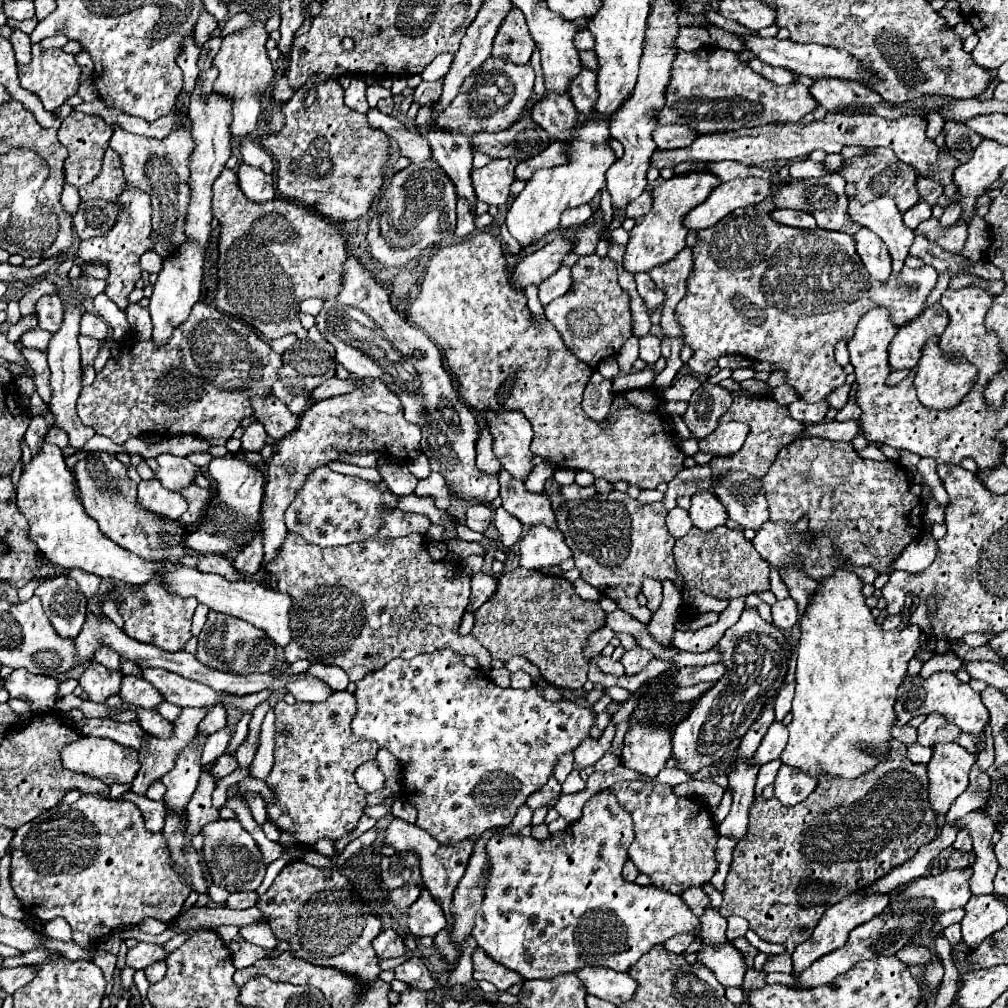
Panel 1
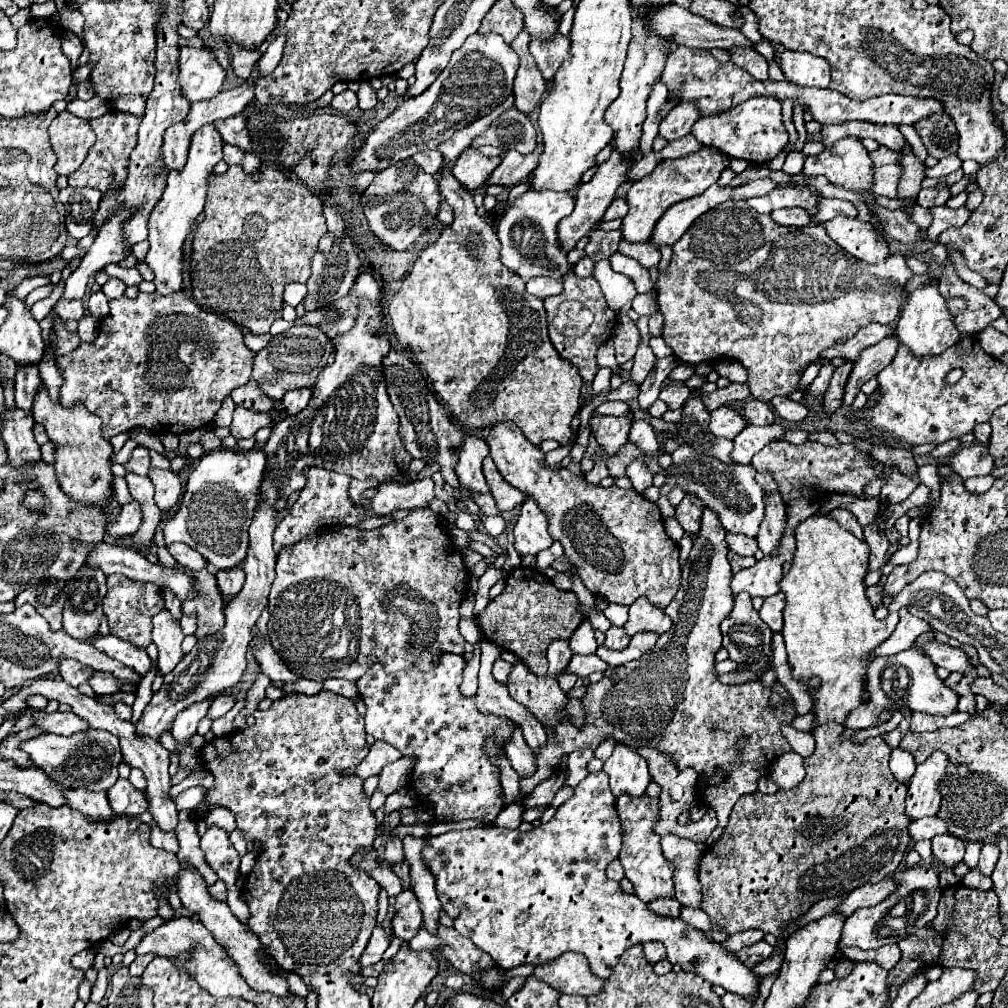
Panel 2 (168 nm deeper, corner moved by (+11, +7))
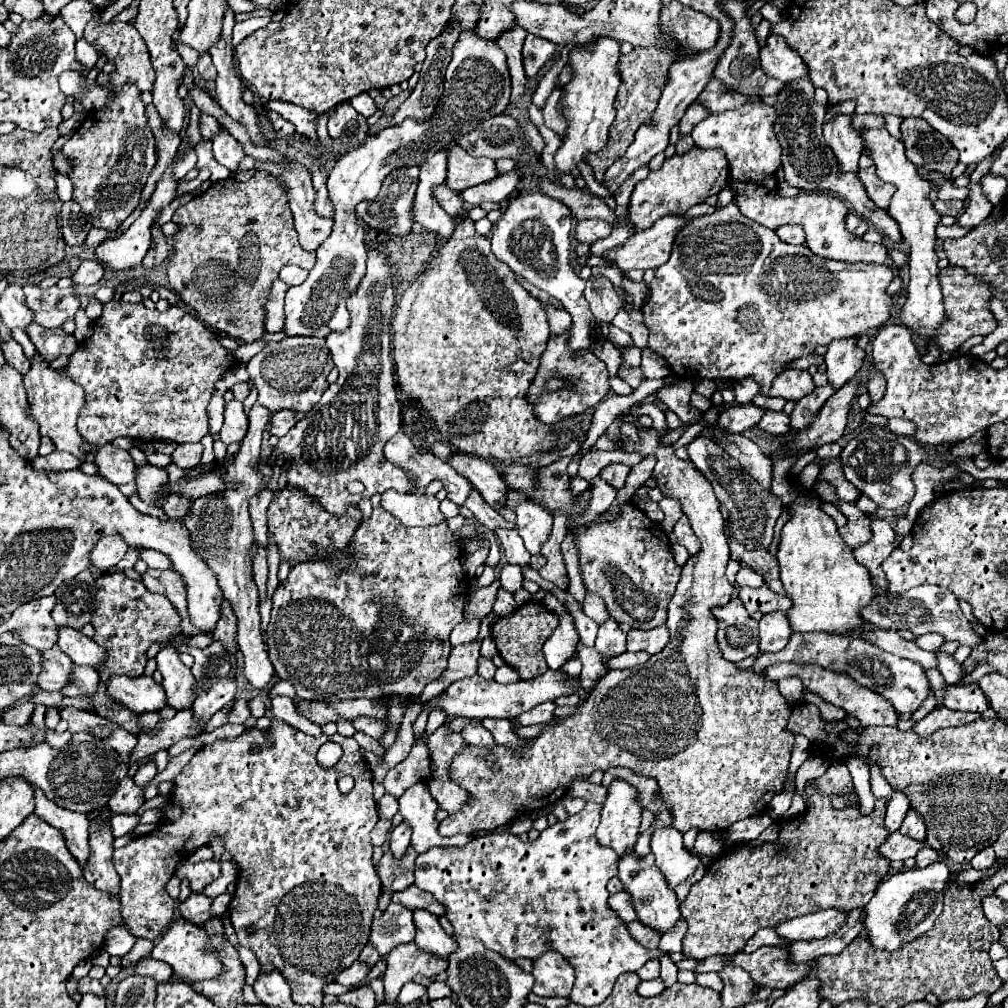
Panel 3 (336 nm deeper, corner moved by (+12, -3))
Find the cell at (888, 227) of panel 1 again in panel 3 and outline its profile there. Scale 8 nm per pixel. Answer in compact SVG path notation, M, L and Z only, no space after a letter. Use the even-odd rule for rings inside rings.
M835 115L823 125L823 137L833 149L841 173L859 171L859 157L863 151L863 141L859 131L851 125L851 115Z

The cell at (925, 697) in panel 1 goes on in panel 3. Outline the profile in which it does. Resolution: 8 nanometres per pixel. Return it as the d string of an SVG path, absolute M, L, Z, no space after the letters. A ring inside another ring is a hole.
M793 633L787 647L777 653L761 653L753 665L753 671L757 675L763 675L763 671L771 663L813 663L823 669L831 669L835 673L849 675L859 685L883 695L889 699L897 713L913 713L919 709L919 705L925 701L929 693L929 683L925 677L925 671L909 659L885 653L883 649L855 637L855 635L827 635L827 633Z

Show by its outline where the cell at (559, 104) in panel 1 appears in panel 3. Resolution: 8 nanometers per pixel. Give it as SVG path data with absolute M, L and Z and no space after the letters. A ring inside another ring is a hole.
M511 27L511 31L503 31L503 35L495 39L495 43L499 43L501 51L507 55L507 67L513 81L513 91L511 91L513 103L525 93L525 83L527 83L527 75L523 71L523 57L521 57L525 35L527 31L523 31L523 27Z

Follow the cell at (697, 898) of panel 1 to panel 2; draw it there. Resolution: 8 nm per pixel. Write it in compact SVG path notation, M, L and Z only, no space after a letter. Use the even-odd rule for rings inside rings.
M664 897L664 899L652 901L650 909L656 911L658 915L666 915L666 917L678 917L680 915L680 903L676 901L676 897Z

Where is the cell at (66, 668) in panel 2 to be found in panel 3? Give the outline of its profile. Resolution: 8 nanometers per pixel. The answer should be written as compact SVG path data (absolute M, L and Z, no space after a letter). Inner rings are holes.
M51 647L47 651L41 651L43 655L43 667L39 673L39 683L43 691L61 691L69 683L69 673L73 669L73 663L59 647Z

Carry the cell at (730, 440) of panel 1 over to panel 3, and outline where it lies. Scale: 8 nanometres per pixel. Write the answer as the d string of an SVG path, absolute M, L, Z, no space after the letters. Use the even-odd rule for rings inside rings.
M753 403L747 405L733 405L719 413L719 427L731 433L743 433L745 429L751 429L757 425L767 409L755 407Z

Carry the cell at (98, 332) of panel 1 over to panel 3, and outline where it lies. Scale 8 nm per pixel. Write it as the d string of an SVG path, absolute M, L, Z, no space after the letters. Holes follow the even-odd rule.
M25 285L25 303L35 313L35 323L55 329L61 327L67 319L73 319L79 309L79 297L73 289L39 289L39 285Z

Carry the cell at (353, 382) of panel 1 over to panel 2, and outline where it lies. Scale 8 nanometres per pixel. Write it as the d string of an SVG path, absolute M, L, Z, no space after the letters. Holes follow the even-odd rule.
M294 389L294 391L290 391L282 399L282 405L284 405L286 413L290 413L290 415L300 413L308 405L308 389Z

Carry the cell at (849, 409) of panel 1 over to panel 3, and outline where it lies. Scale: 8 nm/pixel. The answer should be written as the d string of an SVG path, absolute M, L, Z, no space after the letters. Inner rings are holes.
M839 339L831 343L825 355L829 383L837 389L845 385L861 369L863 357L865 351L855 345L855 339Z

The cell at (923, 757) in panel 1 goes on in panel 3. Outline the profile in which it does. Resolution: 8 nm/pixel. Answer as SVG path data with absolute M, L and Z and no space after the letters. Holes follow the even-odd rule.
M895 791L893 799L887 805L887 815L885 815L885 827L889 833L895 833L895 829L901 827L907 811L909 811L909 799L903 793Z

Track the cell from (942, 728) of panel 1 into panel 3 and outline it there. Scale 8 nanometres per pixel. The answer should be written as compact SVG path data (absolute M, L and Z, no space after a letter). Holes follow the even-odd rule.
M935 707L929 715L925 715L915 727L913 731L919 733L921 737L927 737L931 735L933 731L937 729L943 729L943 727L961 727L961 725L967 725L971 721L975 721L977 715L975 713L963 713L963 711L949 711L945 707Z

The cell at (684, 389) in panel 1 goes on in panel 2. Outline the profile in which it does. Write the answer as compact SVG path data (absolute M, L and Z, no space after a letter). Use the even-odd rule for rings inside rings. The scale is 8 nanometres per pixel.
M672 383L660 391L660 399L668 403L668 409L680 409L690 393L692 391L684 383Z

